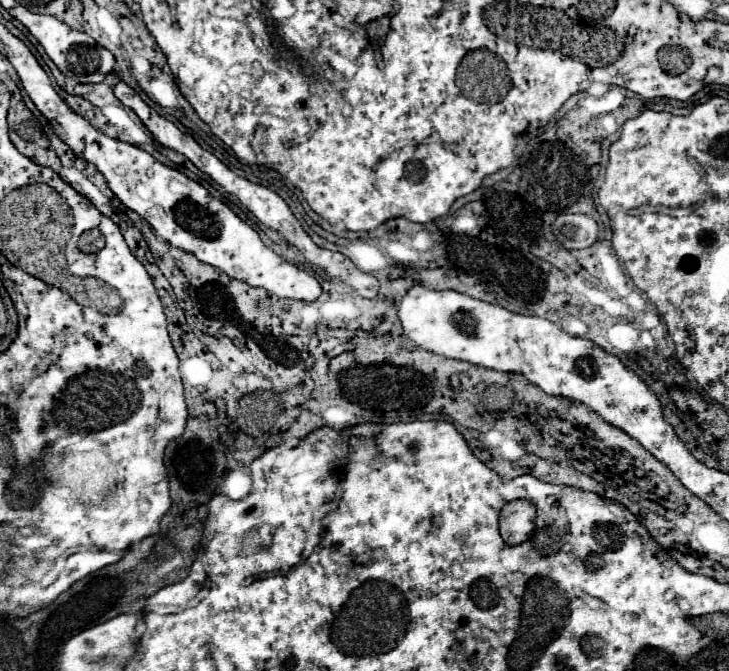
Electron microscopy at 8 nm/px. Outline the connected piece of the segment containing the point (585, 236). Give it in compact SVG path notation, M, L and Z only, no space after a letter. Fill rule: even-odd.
M577 213L577 215L559 215L557 221L553 223L553 227L555 227L555 235L557 235L559 243L565 249L585 249L585 247L589 247L597 241L597 233L599 233L597 223L591 217L581 215L581 213ZM563 225L573 225L575 227L575 237L573 239L567 239L559 233L559 229Z

